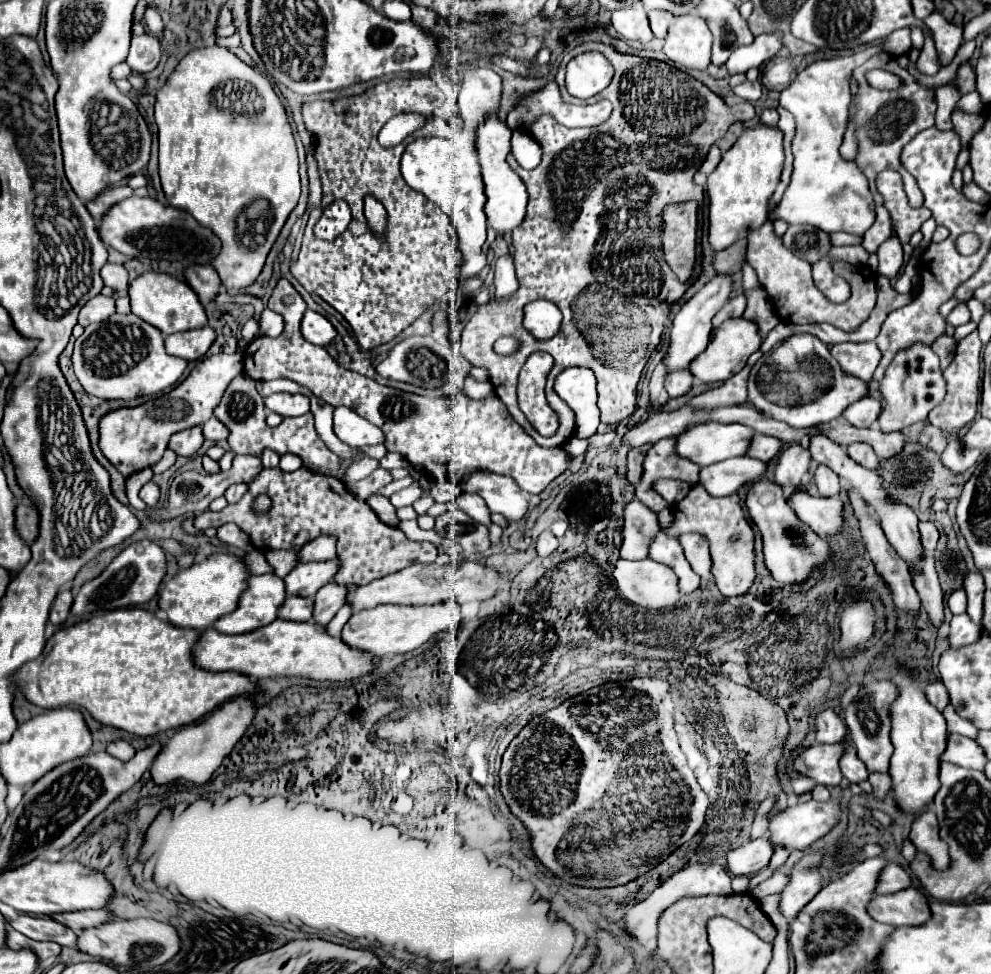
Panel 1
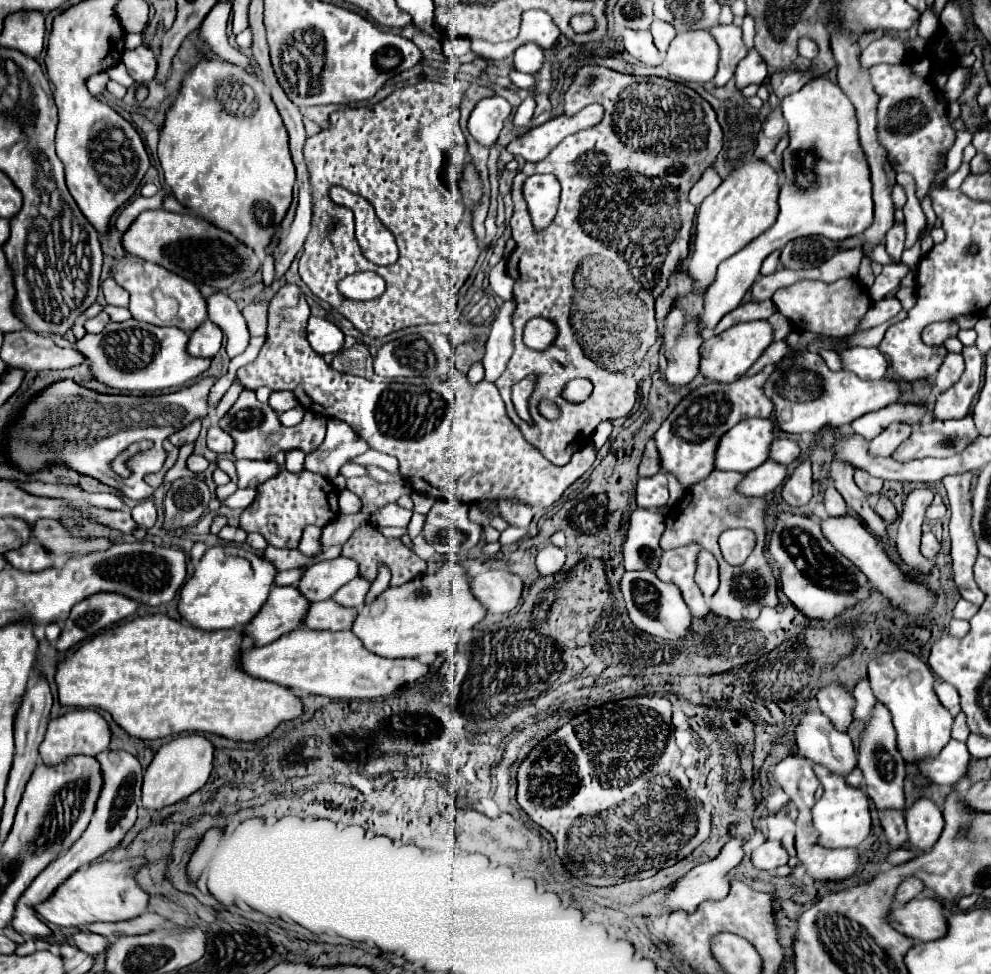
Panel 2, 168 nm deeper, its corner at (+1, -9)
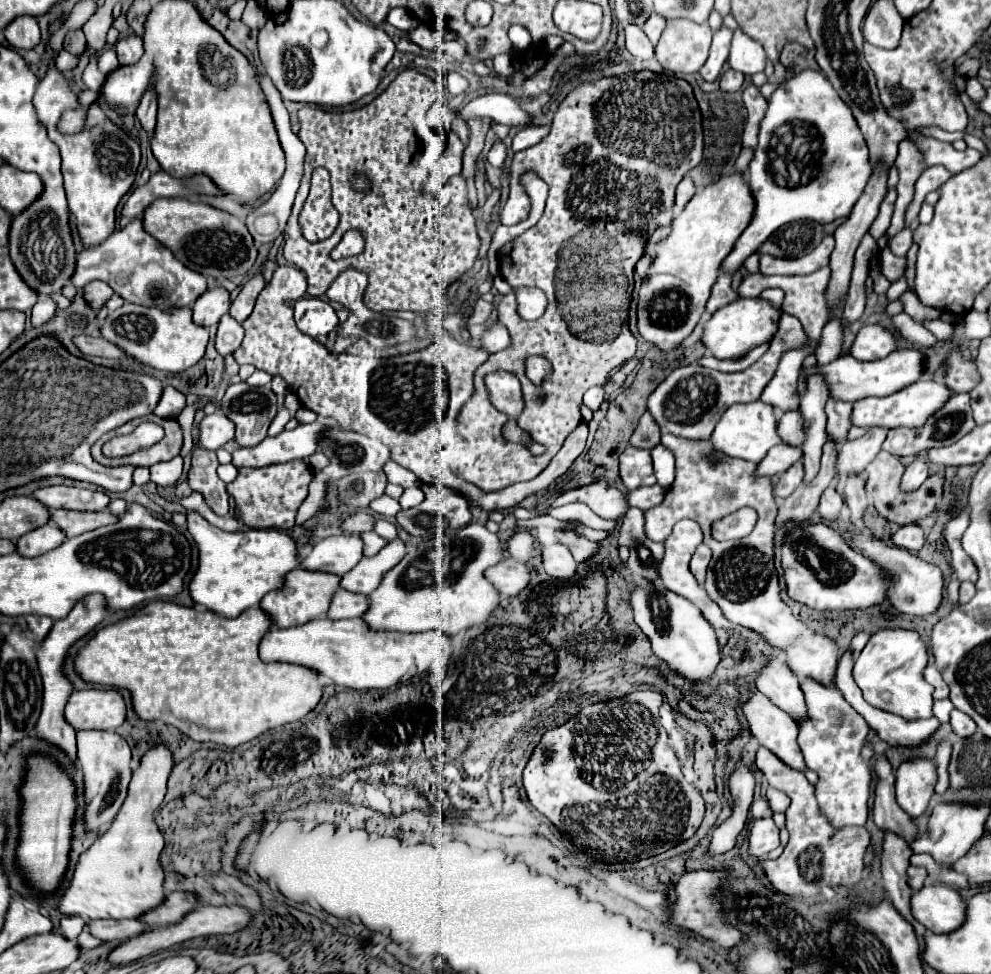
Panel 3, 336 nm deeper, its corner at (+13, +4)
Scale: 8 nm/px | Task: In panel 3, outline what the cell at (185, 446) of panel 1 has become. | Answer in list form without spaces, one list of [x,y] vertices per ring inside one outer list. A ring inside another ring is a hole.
[[[165,385],[161,401],[159,401],[159,405],[155,407],[153,413],[161,419],[177,419],[183,409],[185,409],[185,395],[179,393],[177,389]]]

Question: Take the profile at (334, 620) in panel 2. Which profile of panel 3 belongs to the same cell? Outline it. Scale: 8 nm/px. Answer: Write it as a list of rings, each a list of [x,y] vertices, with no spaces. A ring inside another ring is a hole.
[[[339,589],[331,597],[331,605],[327,609],[329,619],[347,619],[347,617],[361,617],[367,611],[367,597],[357,595],[345,589]]]

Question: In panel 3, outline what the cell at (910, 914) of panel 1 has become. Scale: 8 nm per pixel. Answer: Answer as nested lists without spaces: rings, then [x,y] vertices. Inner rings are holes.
[[[925,885],[911,895],[911,913],[931,933],[949,933],[965,921],[965,899],[953,887]]]

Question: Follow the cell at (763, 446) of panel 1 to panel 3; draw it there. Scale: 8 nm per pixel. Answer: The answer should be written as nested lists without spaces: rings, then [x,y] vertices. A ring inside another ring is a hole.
[[[787,411],[777,421],[777,433],[783,443],[799,447],[803,443],[803,431],[801,431],[801,415],[795,411]]]

